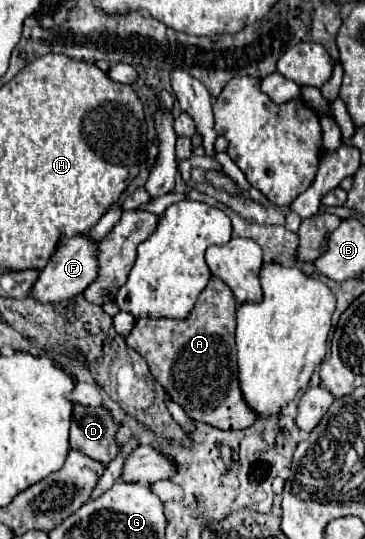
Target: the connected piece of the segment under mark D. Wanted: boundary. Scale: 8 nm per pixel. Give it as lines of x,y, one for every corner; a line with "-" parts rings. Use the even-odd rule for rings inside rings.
75,404
71,416
69,444
85,456
99,460
101,464
109,464
119,454
119,446
115,442
117,428
119,424
103,406
87,408

